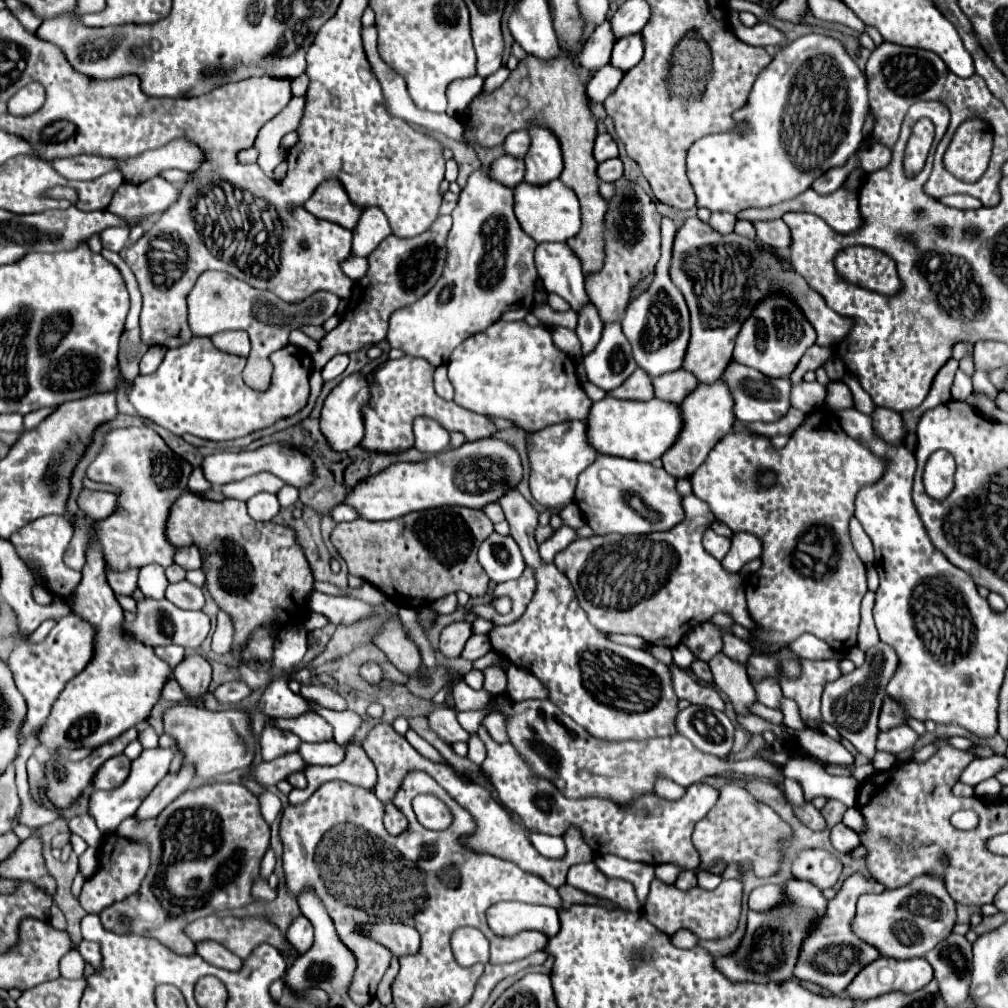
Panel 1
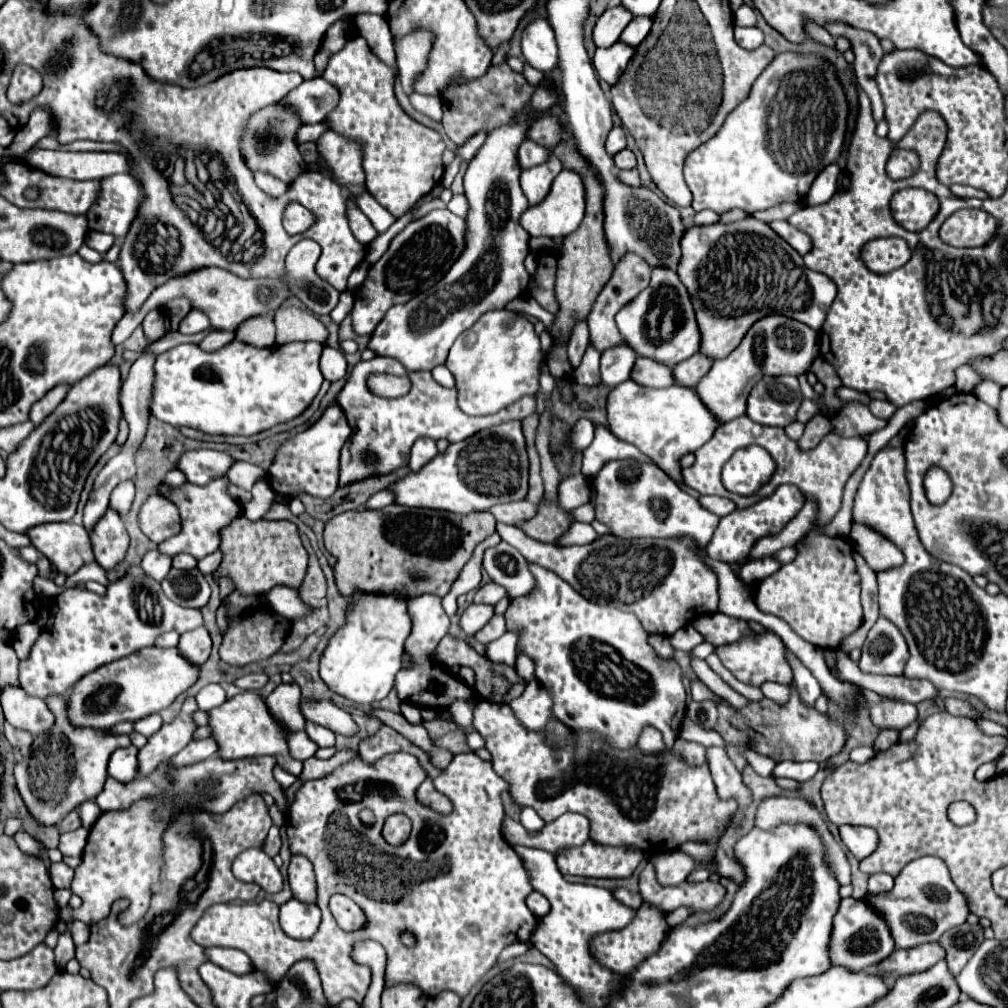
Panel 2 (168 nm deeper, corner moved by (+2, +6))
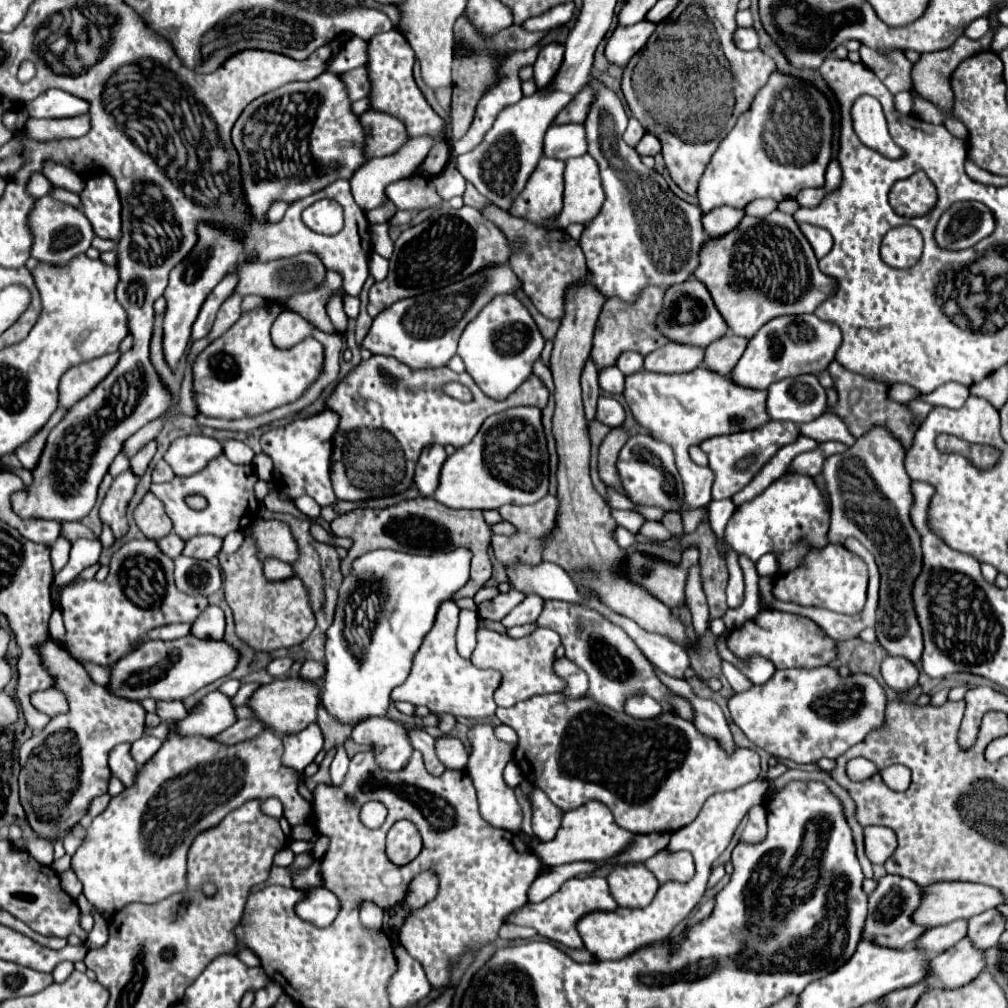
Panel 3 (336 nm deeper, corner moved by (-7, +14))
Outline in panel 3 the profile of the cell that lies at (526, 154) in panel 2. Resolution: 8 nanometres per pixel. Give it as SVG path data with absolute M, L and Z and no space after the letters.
M567 123L567 125L551 125L543 143L545 157L555 157L567 161L571 157L581 157L587 153L587 141L583 151L583 125Z

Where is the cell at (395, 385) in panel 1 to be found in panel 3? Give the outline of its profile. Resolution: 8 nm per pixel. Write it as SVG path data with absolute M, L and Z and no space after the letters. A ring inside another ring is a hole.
M373 355L371 359L361 361L343 381L339 381L333 395L327 399L327 407L341 415L341 423L335 433L335 451L331 457L331 481L333 481L335 495L337 495L337 499L357 501L355 485L351 485L351 479L347 477L347 469L343 469L343 445L347 445L345 457L379 457L379 461L383 461L383 469L387 469L387 485L391 485L391 489L395 489L395 493L401 493L413 483L415 463L417 463L419 453L425 445L451 443L453 447L459 449L475 437L475 433L479 431L479 427L483 425L483 421L487 417L495 415L499 411L505 411L509 407L517 407L517 405L533 405L533 407L543 409L547 405L547 399L549 399L549 391L535 375L531 375L505 401L491 401L487 395L483 395L477 389L475 381L467 373L459 375L459 373L453 373L449 367L409 369L409 365L403 365L401 361L397 361L393 357ZM381 369L395 375L399 379L399 383L395 387L387 387L387 383L383 383L383 379L381 379ZM453 381L465 385L473 393L473 401L463 403L463 401L447 395L443 391L443 387ZM357 429L359 429L359 433L353 433ZM369 429L381 429L381 431L369 431ZM387 433L391 435L389 439L393 439L393 441L387 441ZM347 437L349 437L349 441L347 441ZM387 443L395 443L395 447L399 443L399 447L403 449L403 455L391 457L395 453L391 451L391 445L387 445ZM337 469L343 469L343 475L345 475L345 481L349 481L349 487L339 485L341 479L337 477Z

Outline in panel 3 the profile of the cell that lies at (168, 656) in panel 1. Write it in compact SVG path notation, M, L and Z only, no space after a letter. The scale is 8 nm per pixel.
M175 623L175 625L163 625L163 627L157 627L149 633L149 639L163 639L163 641L169 641L169 639L179 639L183 635L189 635L189 629L191 625L189 623Z

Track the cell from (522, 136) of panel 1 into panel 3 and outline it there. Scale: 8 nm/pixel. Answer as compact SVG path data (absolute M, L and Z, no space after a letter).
M583 87L577 97L565 107L561 109L561 113L555 117L555 125L563 125L563 123L579 123L579 121L585 121L585 115L589 111L589 105L593 101L593 91L591 87Z

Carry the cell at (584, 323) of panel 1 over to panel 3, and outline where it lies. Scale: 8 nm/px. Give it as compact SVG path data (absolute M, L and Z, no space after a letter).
M617 366L607 367L599 371L599 387L611 394L622 394L624 390L625 375Z

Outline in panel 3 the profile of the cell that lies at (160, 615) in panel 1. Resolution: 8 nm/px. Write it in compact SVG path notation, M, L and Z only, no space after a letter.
M151 539L127 541L111 557L109 575L103 583L95 579L72 581L65 589L65 599L61 593L59 603L65 621L63 647L69 657L101 667L111 667L117 659L135 651L151 629L169 623L193 623L209 605L205 597L181 593L175 587L173 561Z

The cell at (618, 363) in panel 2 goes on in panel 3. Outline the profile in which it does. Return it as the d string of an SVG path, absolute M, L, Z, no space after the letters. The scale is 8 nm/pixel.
M627 351L627 353L619 355L617 367L621 369L621 373L623 373L623 375L637 373L637 371L641 371L641 369L643 369L643 355L641 355L641 353L635 353L635 351Z

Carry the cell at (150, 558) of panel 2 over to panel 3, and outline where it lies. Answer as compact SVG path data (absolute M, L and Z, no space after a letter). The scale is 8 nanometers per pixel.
M169 533L167 537L159 539L159 541L157 541L157 545L159 545L159 549L161 549L167 557L175 559L175 557L179 557L179 555L181 555L185 541L183 541L183 539L179 539L175 533Z

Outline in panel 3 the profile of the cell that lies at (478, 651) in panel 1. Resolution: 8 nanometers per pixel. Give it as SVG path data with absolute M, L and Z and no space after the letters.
M529 595L529 597L525 597L507 617L503 617L501 623L503 623L505 629L509 629L509 627L513 627L513 625L533 623L533 621L539 617L541 609L543 609L543 599L537 597L537 595Z

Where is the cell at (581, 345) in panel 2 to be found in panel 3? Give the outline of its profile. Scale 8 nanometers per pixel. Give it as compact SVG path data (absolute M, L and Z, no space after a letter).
M591 357L585 361L583 373L581 373L581 387L583 387L583 403L585 403L585 417L587 421L595 419L597 399L599 399L599 385L597 385L597 369Z

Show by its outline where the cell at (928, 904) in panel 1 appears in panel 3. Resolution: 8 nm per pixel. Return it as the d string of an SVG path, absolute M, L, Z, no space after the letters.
M939 881L921 887L921 903L913 913L913 921L917 925L923 925L927 929L937 925L947 925L957 919L969 919L973 915L979 915L987 909L993 909L1003 903L1003 895L987 885L981 883L967 883L967 881Z

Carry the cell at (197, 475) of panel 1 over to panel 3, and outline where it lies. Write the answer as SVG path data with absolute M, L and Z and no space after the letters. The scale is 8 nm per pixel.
M159 461L155 471L153 471L153 481L155 483L163 483L163 481L171 481L175 477L173 469L167 465L167 461Z

